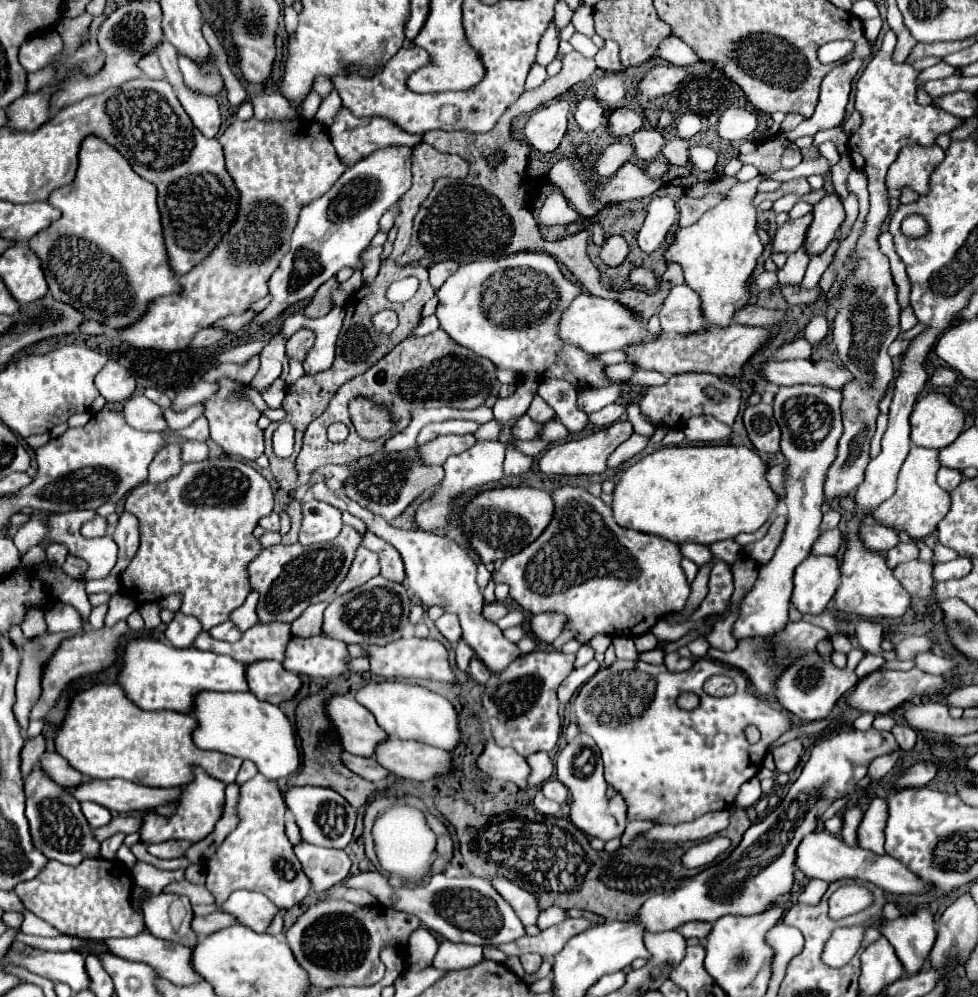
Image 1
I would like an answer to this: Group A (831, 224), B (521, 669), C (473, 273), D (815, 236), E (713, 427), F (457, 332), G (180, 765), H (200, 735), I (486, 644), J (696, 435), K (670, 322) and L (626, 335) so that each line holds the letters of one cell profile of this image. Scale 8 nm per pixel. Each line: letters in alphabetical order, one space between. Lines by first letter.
A D
B
C F
E J
G
H
I
K
L

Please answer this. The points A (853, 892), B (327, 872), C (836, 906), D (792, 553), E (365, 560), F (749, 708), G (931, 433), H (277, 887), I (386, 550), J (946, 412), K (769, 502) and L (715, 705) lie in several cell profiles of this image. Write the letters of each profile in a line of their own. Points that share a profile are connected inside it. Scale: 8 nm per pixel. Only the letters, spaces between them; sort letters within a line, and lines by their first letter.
A C
B
D
E
F L
G J
H
I
K

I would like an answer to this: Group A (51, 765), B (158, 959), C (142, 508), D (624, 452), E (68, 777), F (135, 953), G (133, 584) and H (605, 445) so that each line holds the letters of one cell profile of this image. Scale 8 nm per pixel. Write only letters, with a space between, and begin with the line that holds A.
A E
B F
C G
D
H

